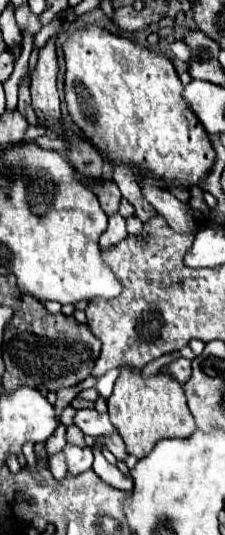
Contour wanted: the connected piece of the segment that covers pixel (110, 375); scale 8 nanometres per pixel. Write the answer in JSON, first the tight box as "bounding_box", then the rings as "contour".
{"bounding_box":[77,368,119,398],"contour":[[[115,368],[115,370],[109,370],[109,372],[107,372],[105,376],[101,376],[101,378],[87,378],[87,380],[83,380],[83,384],[79,384],[77,388],[79,388],[79,390],[97,388],[97,390],[101,392],[103,398],[109,398],[109,396],[111,396],[111,390],[113,390],[113,384],[115,384],[115,380],[117,380],[117,376],[119,376],[119,370]]]}

